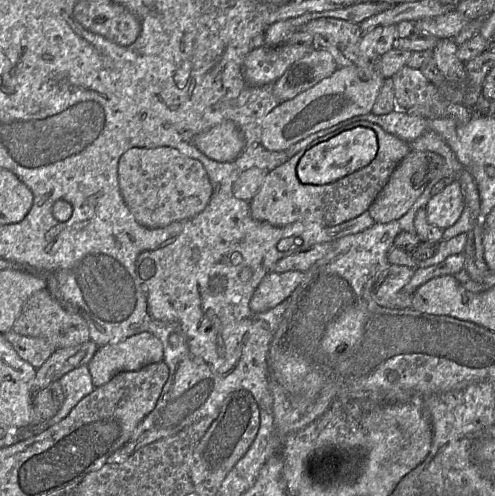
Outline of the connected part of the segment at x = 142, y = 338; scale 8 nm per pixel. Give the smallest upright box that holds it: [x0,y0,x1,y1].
[87,332,162,387]

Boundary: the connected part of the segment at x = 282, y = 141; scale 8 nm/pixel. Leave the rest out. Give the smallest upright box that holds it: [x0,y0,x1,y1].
[261,61,384,151]

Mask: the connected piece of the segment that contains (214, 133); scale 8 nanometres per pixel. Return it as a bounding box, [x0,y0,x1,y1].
[192,121,243,162]

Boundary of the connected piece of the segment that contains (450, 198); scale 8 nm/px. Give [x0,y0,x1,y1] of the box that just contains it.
[426,179,464,229]

